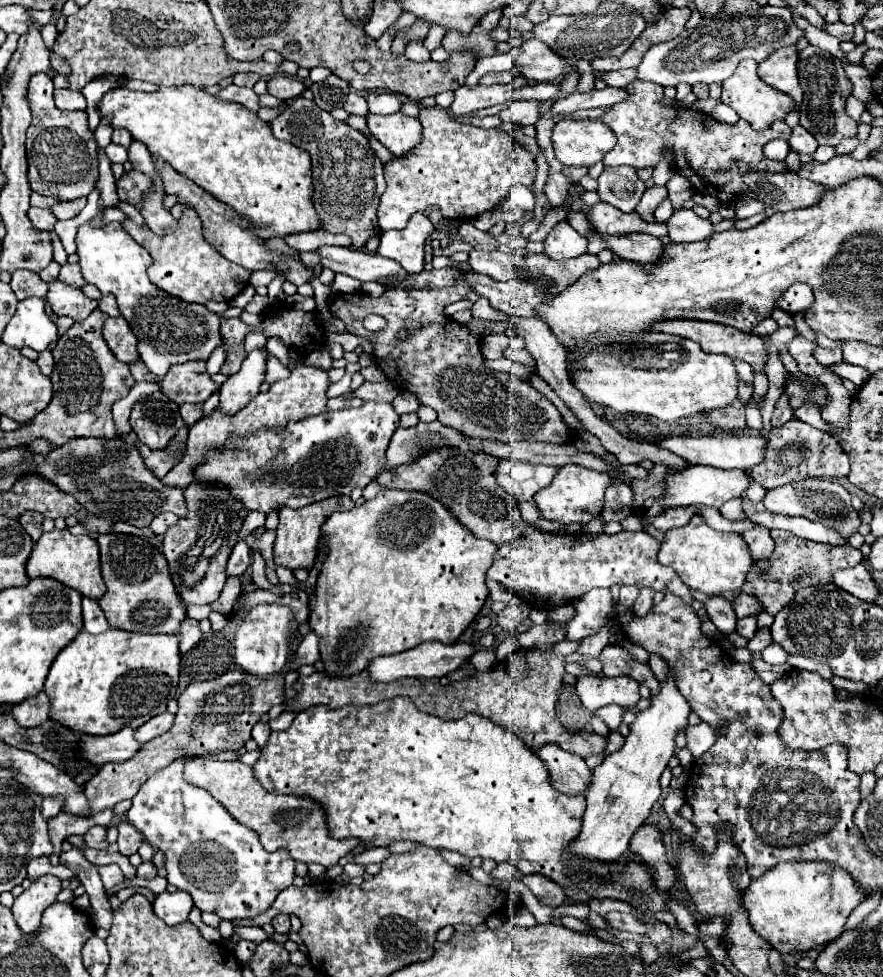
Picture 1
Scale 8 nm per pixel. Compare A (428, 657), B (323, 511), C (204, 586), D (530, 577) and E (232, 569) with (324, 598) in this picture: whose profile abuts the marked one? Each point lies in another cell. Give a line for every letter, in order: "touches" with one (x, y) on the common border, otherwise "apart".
A: touches (410, 648)
B: touches (327, 518)
C: apart
D: touches (452, 516)
E: apart

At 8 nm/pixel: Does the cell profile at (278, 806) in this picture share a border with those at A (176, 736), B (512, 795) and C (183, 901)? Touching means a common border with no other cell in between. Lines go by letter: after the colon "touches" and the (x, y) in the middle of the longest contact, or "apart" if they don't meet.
A: touches (192, 756)
B: touches (303, 797)
C: apart

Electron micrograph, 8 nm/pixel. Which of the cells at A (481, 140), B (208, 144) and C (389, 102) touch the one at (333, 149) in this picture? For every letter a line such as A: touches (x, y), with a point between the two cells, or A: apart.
A: touches (380, 197)
B: touches (310, 169)
C: apart

